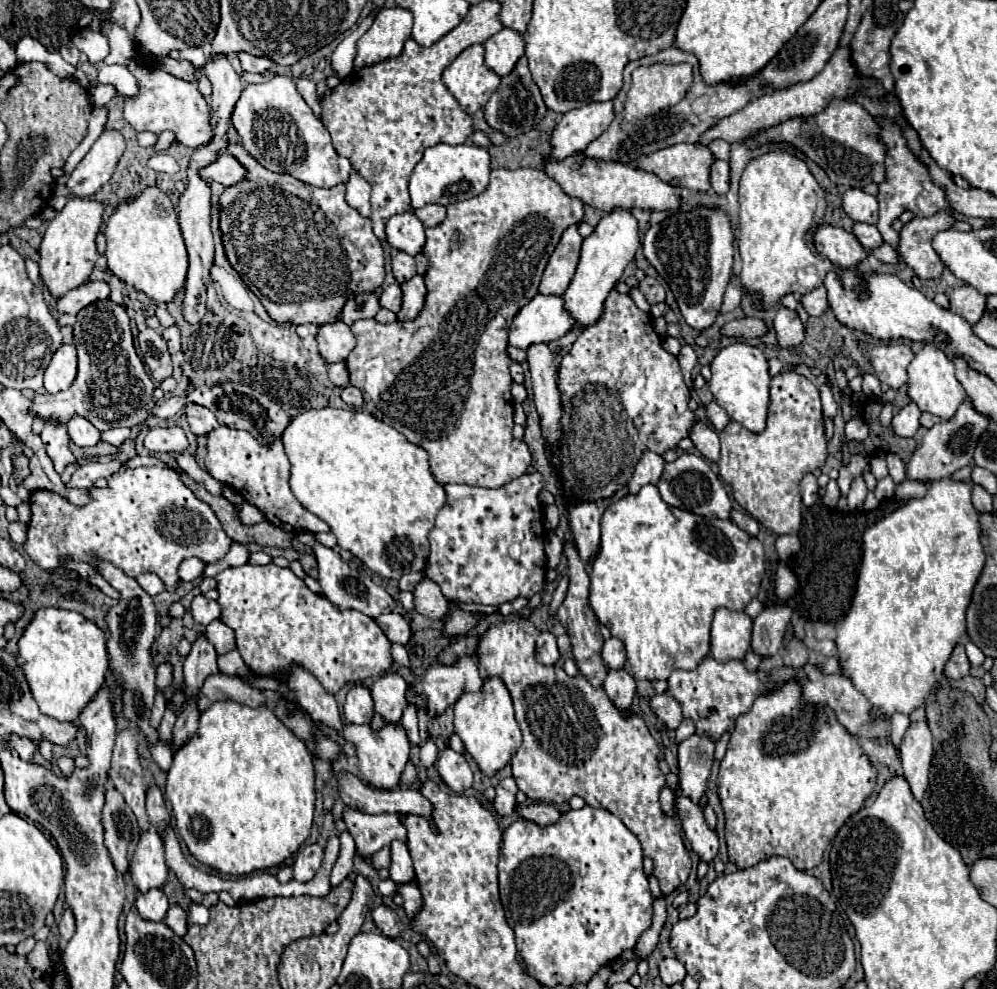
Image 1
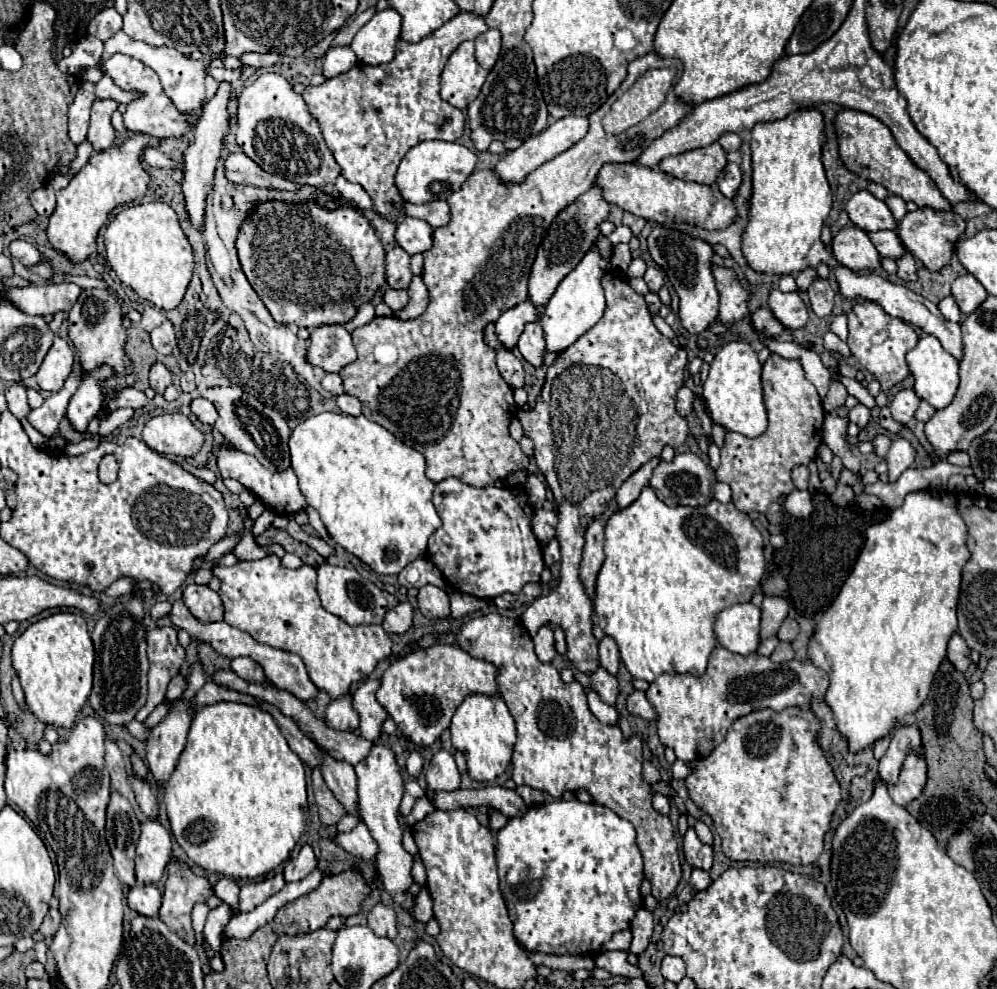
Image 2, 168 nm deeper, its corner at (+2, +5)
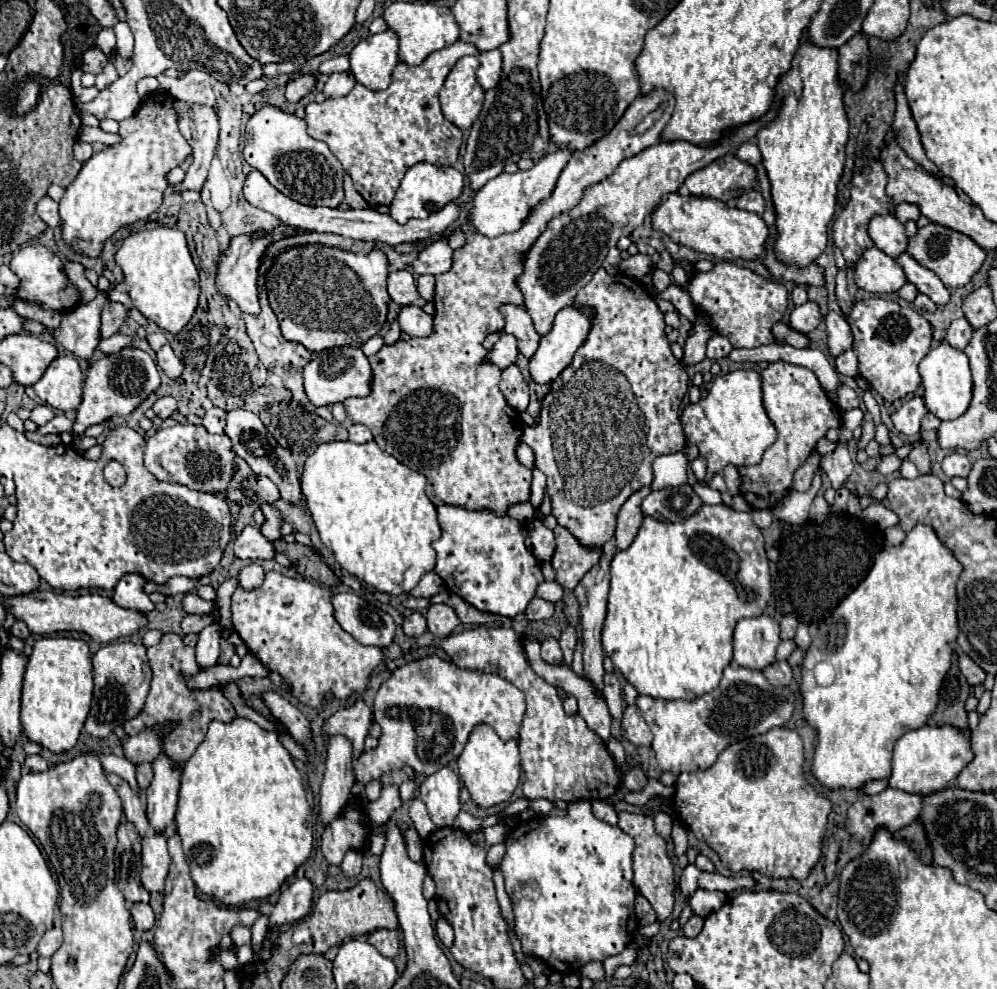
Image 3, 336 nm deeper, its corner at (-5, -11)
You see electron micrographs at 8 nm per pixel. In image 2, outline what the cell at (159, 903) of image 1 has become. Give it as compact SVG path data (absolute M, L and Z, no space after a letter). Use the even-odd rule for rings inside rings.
M133 886L127 896L129 908L141 916L157 916L161 908L161 892L153 886Z

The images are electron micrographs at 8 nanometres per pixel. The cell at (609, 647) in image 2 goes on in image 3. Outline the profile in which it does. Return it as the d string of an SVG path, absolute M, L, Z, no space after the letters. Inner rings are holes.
M614 674L604 676L604 692L602 694L608 704L608 712L610 712L612 720L620 720L622 718L622 688Z

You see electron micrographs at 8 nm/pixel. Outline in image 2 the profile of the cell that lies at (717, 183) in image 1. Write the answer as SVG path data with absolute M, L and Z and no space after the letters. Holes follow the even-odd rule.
M729 162L729 164L727 164L727 168L719 174L717 188L723 192L723 196L733 198L733 196L735 196L735 192L737 192L737 188L739 188L739 184L741 184L741 170L739 170L739 166L737 166L737 164Z

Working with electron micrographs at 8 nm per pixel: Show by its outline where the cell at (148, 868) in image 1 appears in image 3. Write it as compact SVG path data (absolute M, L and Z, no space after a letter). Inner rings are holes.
M148 834L142 838L142 884L148 892L162 892L168 876L170 856L166 838L162 834Z

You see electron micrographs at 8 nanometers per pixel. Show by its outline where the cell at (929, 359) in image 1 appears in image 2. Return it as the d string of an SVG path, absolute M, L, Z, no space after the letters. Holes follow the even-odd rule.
M923 336L917 346L907 354L907 364L909 364L909 370L915 378L915 394L929 402L933 408L941 410L945 406L951 404L955 392L957 392L957 386L959 386L959 362L943 350L941 342L935 338L935 336Z

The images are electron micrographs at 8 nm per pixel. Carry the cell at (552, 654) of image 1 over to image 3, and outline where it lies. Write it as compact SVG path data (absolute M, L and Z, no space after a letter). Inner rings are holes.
M546 638L542 642L542 658L548 662L548 664L562 664L562 650L558 646L558 640L556 638Z

